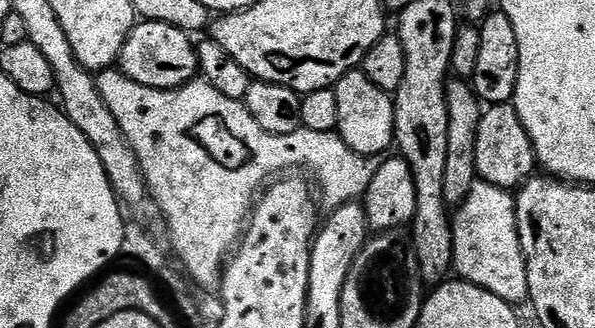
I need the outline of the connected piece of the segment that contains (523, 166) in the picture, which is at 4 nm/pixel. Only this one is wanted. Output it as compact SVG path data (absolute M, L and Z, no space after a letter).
M505 102L483 109L476 132L476 172L481 181L511 192L535 177L534 145L513 104Z

